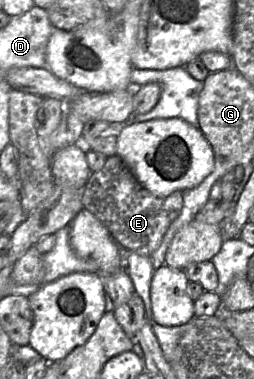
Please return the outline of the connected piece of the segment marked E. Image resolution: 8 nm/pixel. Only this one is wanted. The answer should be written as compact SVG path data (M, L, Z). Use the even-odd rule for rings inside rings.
M117 155L107 157L104 166L91 172L84 187L82 204L109 230L118 245L137 254L151 257L158 249L171 223L183 207L182 192L157 197L145 189L132 170Z

